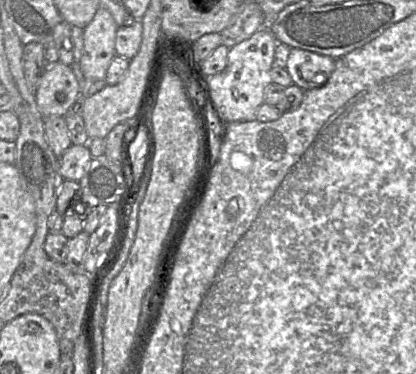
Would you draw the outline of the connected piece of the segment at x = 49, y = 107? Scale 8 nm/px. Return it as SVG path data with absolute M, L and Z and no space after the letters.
M57 61L45 69L35 90L39 112L44 118L63 116L80 98L80 86L70 66Z

